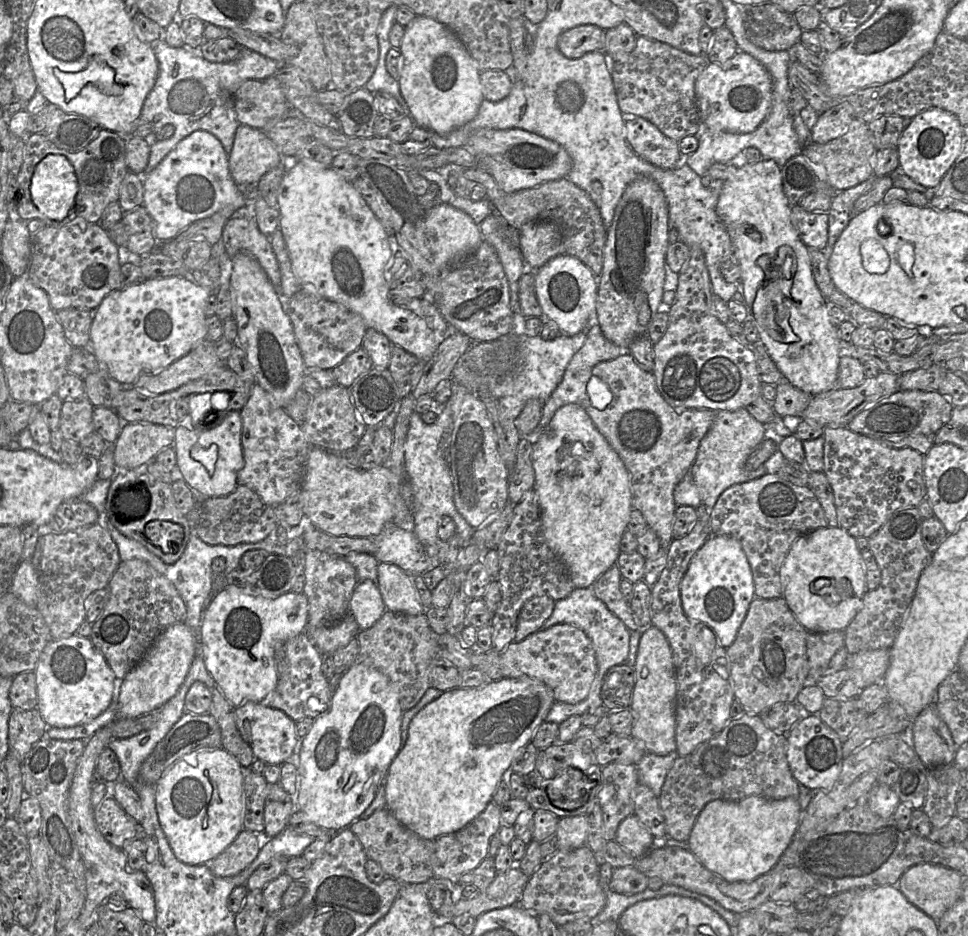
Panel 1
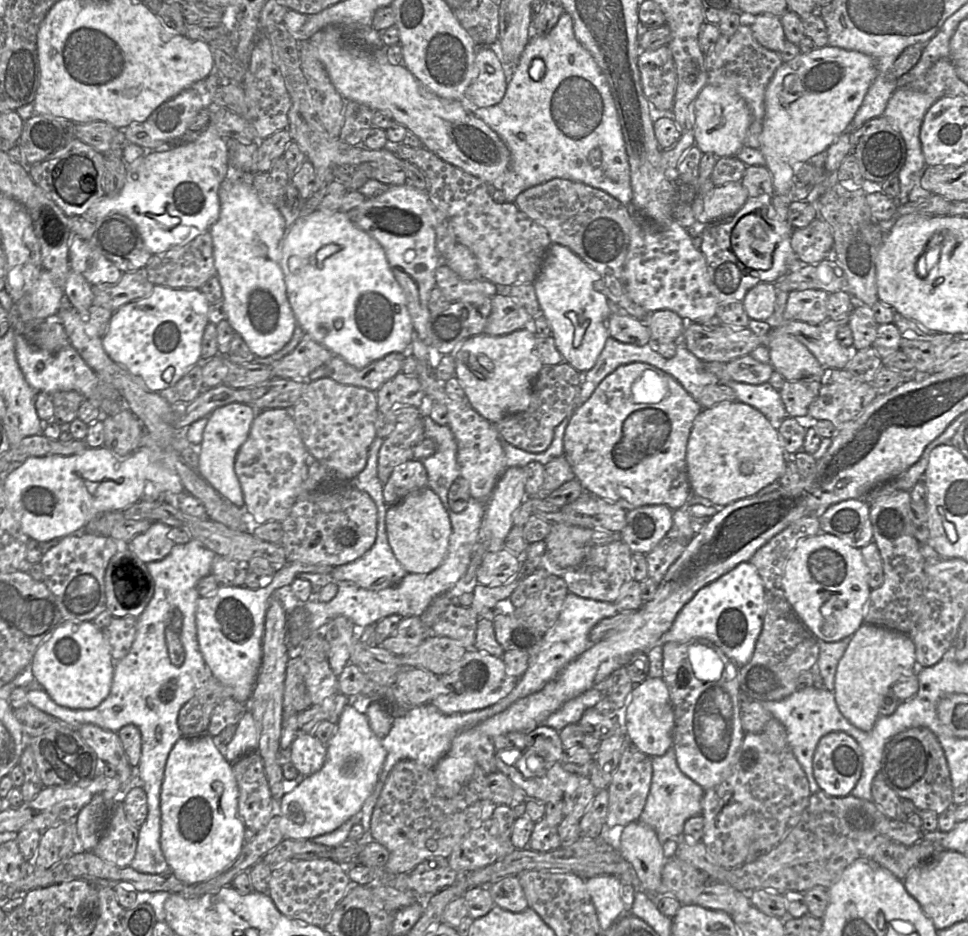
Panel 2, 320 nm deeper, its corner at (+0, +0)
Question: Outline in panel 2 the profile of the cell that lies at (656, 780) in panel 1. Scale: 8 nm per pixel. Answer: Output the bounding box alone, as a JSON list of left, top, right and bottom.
[639,746,705,843]

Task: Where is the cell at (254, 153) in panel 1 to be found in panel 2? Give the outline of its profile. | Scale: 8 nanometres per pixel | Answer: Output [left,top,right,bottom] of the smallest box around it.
[101,285,210,392]

